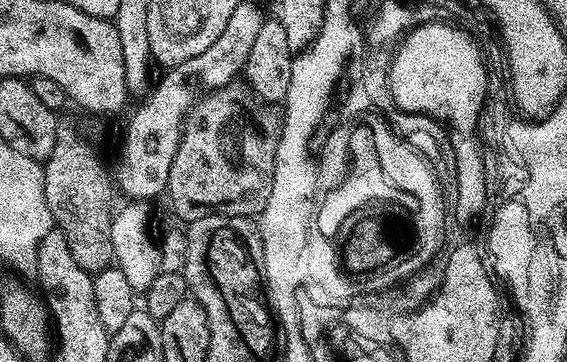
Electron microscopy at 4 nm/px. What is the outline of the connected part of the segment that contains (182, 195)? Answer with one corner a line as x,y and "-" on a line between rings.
233,81
201,95
184,116
178,153
174,153
174,165
170,165
166,199
172,202
173,213
183,221
207,215
259,216
266,209
266,201
270,201
281,126
281,112
273,104
257,99
243,82

